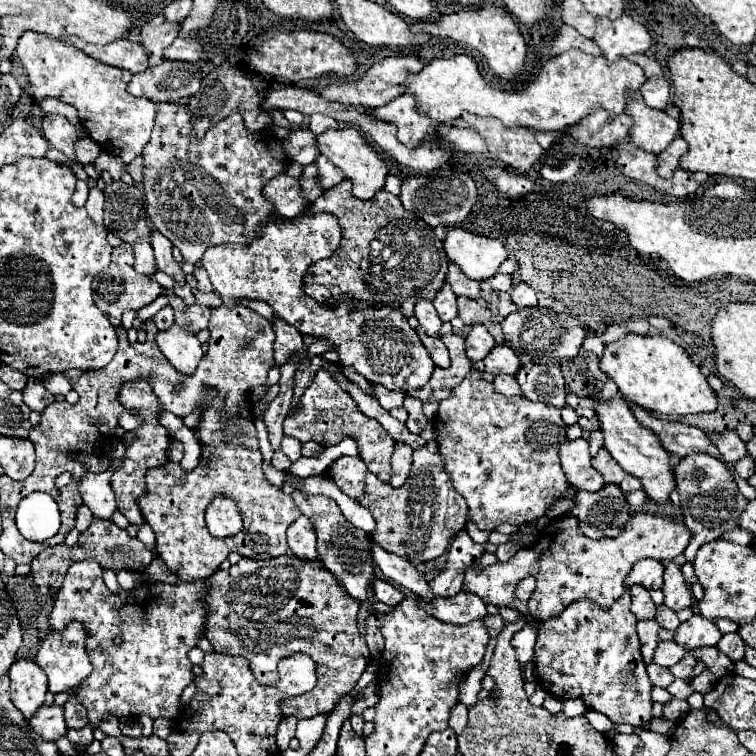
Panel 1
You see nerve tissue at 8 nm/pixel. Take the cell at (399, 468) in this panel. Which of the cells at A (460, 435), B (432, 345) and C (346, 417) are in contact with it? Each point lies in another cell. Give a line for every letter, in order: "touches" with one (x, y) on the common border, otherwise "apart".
A: apart
B: apart
C: touches (391, 462)

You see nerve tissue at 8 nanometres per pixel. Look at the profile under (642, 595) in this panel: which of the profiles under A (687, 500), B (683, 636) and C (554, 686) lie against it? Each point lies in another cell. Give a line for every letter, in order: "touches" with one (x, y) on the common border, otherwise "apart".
A: apart
B: apart
C: touches (629, 606)

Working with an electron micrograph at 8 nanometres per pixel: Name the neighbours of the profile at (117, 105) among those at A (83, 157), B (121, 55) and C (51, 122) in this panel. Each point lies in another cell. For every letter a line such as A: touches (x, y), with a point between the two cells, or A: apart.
A: touches (95, 142)
B: touches (95, 58)
C: touches (83, 127)

